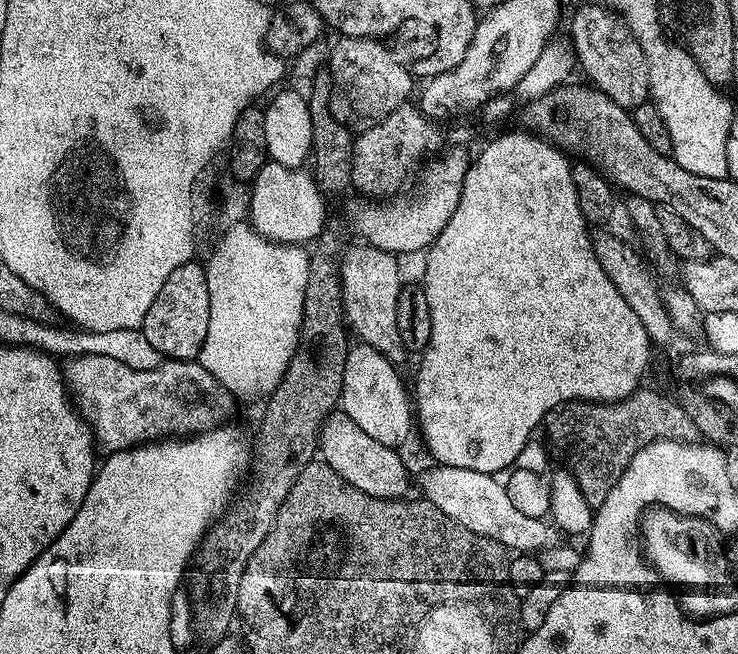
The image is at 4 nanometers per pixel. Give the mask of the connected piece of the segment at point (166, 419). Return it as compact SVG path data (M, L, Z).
M86 354L71 357L63 365L62 375L76 411L84 417L95 443L99 447L101 444L105 453L121 452L123 448L134 448L161 438L184 438L189 434L206 432L219 421L216 419L223 412L231 410L234 400L233 393L224 387L217 373L211 367L203 368L196 360L165 359L154 370L136 370L122 362L114 362L114 358L102 358L102 354Z

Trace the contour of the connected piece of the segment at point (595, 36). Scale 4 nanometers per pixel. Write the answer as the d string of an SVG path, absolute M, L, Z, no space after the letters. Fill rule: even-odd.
M603 3L584 4L573 14L570 47L579 71L584 71L592 79L589 80L591 87L618 102L618 106L631 110L649 99L646 54L623 20Z

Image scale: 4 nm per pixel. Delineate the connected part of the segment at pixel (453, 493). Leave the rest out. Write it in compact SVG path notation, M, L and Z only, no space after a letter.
M436 464L420 478L421 495L452 520L476 534L498 541L506 550L534 554L556 547L560 542L559 529L547 519L531 518L520 513L511 503L507 487L497 480L488 472Z

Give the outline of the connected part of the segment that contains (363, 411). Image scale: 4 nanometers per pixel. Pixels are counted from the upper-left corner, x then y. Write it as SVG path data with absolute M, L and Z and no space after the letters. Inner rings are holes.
M357 343L349 347L346 358L346 370L342 374L342 394L340 395L339 407L350 418L354 418L354 423L360 427L365 434L370 434L378 442L386 446L396 448L408 436L408 431L413 431L414 420L410 405L410 392L404 389L404 380L400 377L400 372L393 361L388 360L378 350L374 350L368 344Z

